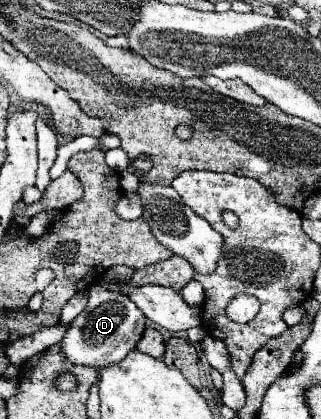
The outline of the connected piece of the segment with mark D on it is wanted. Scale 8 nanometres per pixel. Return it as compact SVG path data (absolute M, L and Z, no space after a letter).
M92 286L88 306L68 326L64 338L60 340L60 348L66 360L70 360L72 364L96 368L96 372L100 374L104 368L124 360L124 356L136 348L146 328L144 322L146 322L146 316L128 296L120 292L110 292L100 286Z

